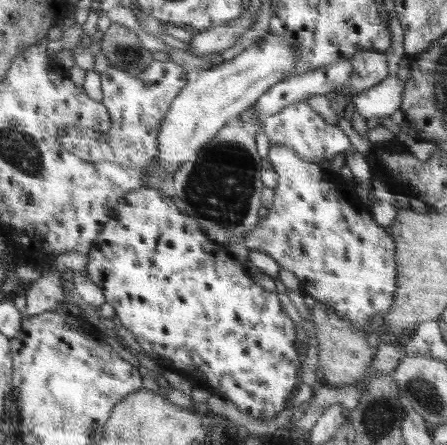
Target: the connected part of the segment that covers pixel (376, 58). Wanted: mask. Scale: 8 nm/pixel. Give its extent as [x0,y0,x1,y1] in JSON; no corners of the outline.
[349,50,388,91]

